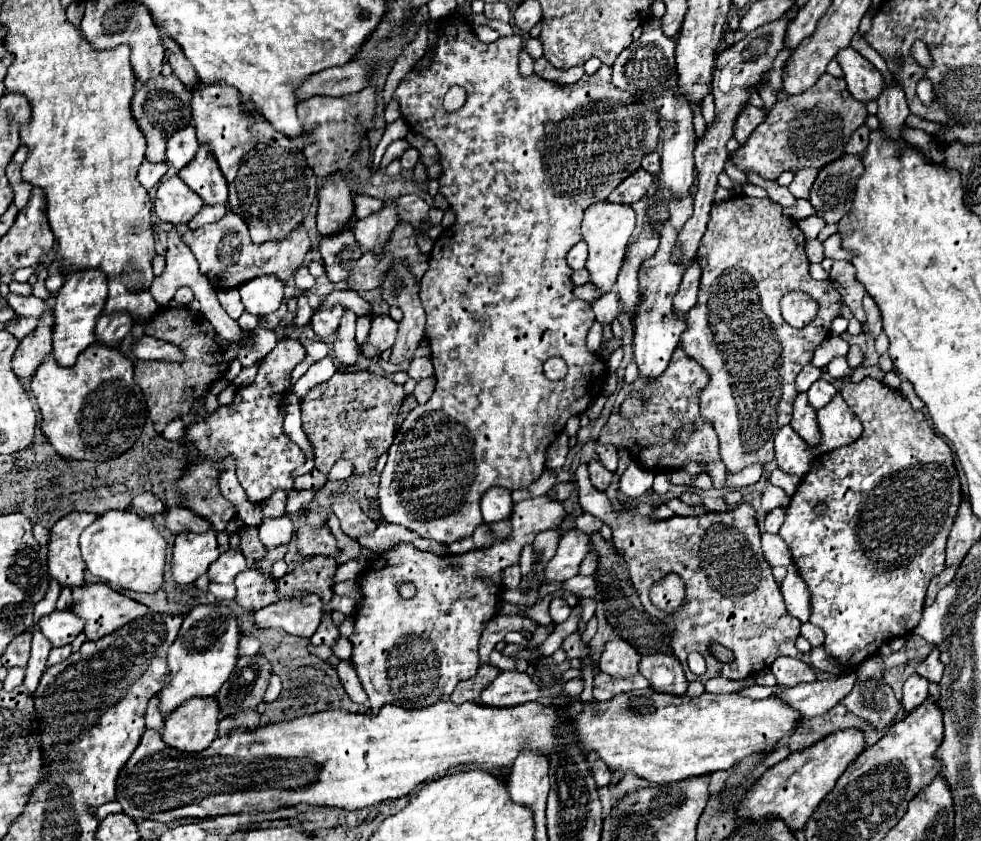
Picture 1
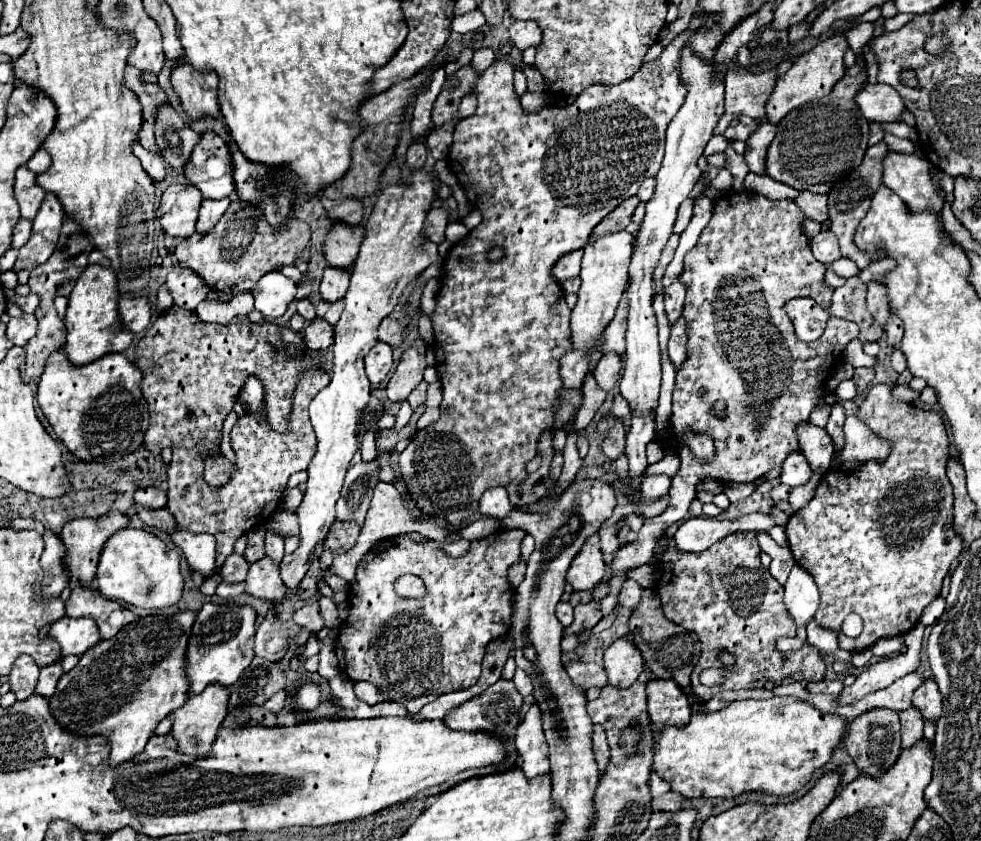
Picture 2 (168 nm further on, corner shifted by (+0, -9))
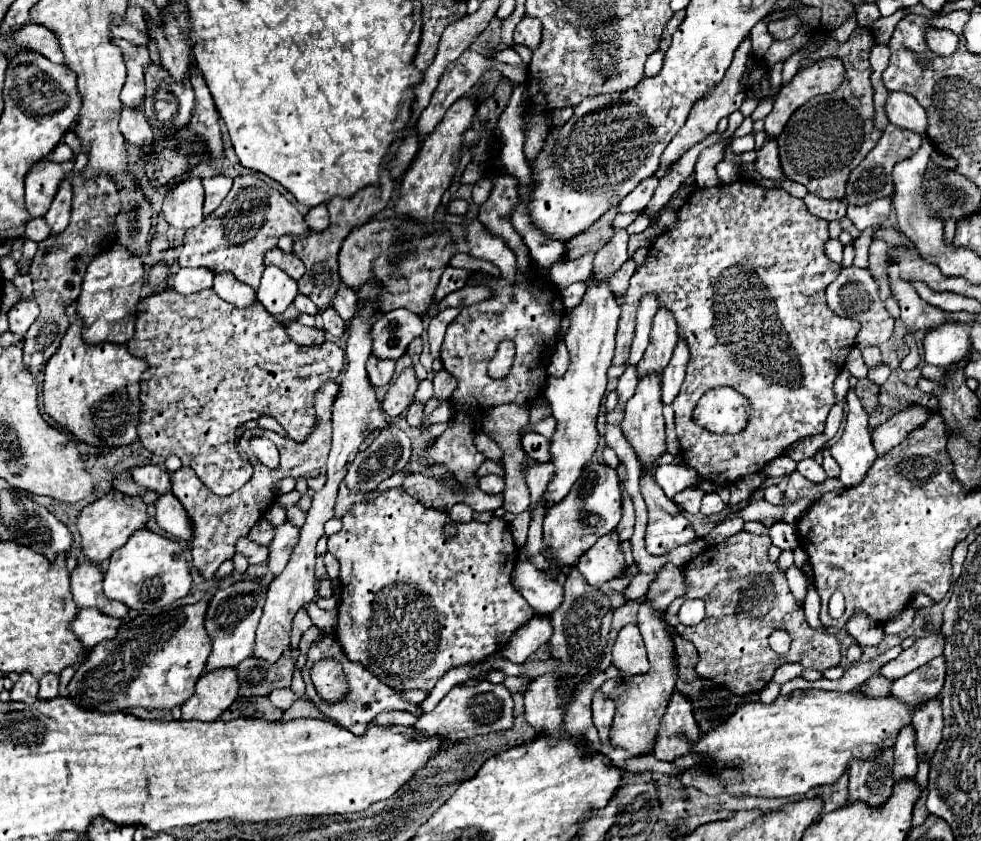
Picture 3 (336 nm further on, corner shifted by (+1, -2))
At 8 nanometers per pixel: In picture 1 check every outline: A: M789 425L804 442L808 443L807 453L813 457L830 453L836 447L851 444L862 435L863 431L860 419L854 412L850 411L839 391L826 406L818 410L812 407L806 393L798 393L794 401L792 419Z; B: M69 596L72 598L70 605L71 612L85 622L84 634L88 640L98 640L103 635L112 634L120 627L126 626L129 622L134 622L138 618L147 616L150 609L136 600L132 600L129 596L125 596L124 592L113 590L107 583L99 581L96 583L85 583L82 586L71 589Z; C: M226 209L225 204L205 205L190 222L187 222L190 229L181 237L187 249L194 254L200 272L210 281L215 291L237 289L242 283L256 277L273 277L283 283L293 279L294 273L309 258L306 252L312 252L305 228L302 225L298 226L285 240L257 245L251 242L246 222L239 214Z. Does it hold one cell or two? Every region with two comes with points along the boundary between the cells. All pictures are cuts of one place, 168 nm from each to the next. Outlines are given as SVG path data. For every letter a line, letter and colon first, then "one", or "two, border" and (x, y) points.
A: two, border (816, 410), (814, 416), (818, 428), (818, 439), (814, 443), (808, 444)
B: one
C: two, border (227, 212), (216, 221), (190, 229)

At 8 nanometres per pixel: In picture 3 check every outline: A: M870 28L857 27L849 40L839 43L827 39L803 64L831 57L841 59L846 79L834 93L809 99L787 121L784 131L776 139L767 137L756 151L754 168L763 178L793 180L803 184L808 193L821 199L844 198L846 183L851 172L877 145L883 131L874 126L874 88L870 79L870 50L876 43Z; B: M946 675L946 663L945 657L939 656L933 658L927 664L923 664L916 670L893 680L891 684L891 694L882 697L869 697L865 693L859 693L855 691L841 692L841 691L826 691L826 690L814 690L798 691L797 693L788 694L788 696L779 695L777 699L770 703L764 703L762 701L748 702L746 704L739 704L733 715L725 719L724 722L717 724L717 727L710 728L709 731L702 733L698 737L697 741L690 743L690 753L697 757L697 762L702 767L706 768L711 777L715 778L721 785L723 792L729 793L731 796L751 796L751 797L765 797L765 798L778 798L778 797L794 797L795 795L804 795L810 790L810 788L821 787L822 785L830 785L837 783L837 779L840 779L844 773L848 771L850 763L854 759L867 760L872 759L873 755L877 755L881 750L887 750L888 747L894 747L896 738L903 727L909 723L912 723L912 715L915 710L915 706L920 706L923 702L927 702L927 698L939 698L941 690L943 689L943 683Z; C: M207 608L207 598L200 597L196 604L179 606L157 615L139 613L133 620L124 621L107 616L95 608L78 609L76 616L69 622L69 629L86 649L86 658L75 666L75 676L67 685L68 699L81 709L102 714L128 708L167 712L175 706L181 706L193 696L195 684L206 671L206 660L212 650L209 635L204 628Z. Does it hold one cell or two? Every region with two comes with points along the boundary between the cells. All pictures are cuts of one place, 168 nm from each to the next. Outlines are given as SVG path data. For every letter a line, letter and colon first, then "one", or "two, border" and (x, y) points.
A: two, border (776, 139), (780, 168), (786, 178)
B: two, border (889, 695), (895, 696), (908, 706), (914, 706)
C: two, border (122, 621), (116, 633), (110, 639), (104, 639), (91, 647), (87, 652)

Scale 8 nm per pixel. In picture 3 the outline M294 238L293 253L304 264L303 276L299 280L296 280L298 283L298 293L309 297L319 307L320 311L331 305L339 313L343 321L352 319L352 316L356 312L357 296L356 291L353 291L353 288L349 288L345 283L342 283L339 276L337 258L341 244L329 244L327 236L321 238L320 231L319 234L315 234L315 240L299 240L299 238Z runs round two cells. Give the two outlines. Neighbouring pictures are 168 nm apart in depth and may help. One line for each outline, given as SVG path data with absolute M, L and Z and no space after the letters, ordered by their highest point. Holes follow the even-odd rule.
M320 231L319 234L315 234L315 240L299 240L299 238L294 238L293 253L304 264L303 276L296 280L298 283L298 293L309 297L319 307L320 311L323 311L332 303L332 296L335 295L337 288L340 288L342 284L337 260L341 244L329 244L327 236L321 238Z
M342 283L340 288L337 288L335 295L332 296L332 303L330 305L339 313L343 321L348 321L355 315L356 303L356 291L353 291L353 288L349 288L345 283Z

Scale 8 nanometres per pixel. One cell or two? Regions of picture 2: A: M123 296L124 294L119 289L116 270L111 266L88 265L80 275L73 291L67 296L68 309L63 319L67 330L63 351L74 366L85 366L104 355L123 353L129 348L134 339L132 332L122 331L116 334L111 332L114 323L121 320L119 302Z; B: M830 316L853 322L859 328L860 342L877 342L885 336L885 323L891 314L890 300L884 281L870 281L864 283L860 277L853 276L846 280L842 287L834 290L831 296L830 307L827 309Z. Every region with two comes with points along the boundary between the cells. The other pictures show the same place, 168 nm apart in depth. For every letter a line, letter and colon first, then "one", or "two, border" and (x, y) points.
A: one
B: two, border (867, 284), (866, 308), (871, 316), (884, 326)

